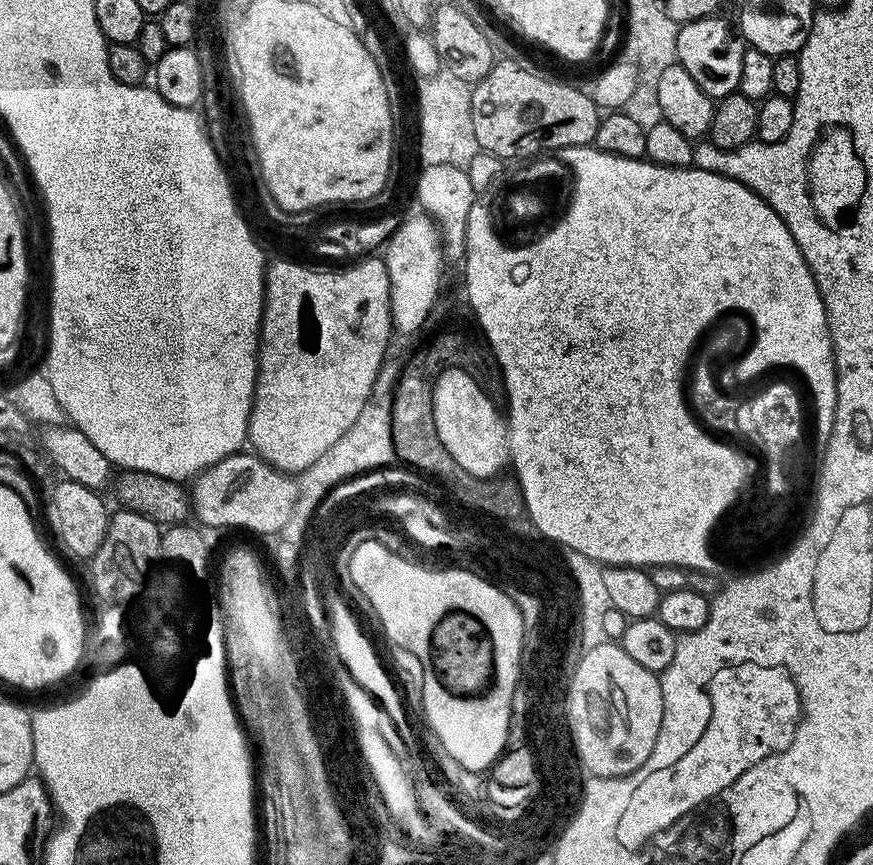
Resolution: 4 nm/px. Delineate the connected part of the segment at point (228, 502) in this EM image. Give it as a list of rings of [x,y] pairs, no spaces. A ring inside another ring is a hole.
[[[241,450],[235,456],[227,456],[226,459],[218,461],[211,468],[204,469],[191,481],[190,508],[194,516],[201,520],[199,523],[205,529],[249,528],[252,532],[279,534],[290,521],[299,492],[297,481],[289,473],[280,472],[273,464],[266,463],[259,456]]]

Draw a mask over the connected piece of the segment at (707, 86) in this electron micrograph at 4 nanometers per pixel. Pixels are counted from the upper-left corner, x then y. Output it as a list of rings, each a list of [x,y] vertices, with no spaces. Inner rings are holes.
[[[719,15],[707,16],[689,24],[679,25],[676,29],[677,61],[714,102],[719,102],[739,89],[742,54],[746,47],[737,29],[733,25],[731,28],[726,21],[720,19]]]

